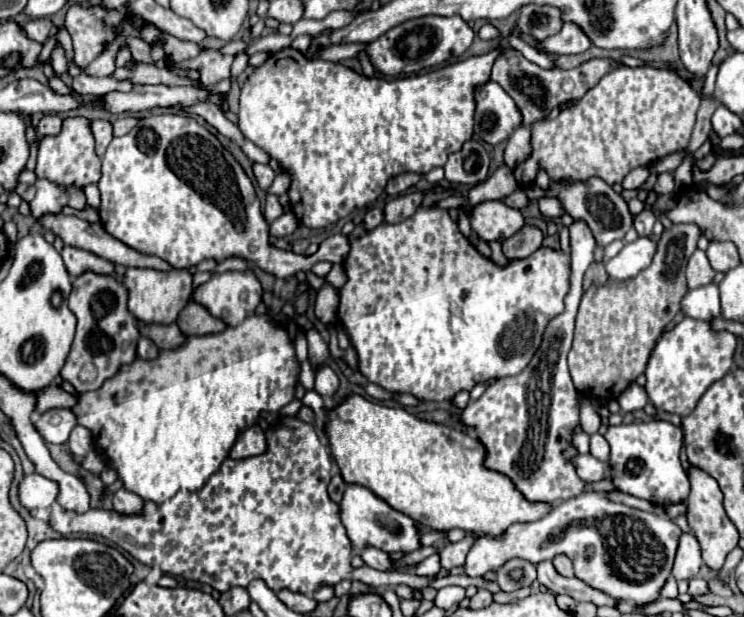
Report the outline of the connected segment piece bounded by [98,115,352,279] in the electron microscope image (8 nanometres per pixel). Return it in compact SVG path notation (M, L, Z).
M186 115L144 117L128 135L114 137L102 157L102 177L98 181L98 189L102 195L98 211L104 229L128 247L168 261L174 269L186 269L206 259L224 261L228 257L242 257L266 273L286 279L298 271L308 273L318 261L342 263L352 249L350 235L342 233L324 239L312 255L300 255L274 247L270 243L270 225L262 215L252 181L234 155L226 151L206 127Z

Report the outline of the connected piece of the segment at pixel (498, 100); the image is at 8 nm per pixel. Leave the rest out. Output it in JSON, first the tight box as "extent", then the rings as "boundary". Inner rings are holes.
{"extent":[474,81,520,145],"boundary":[[[486,81],[474,93],[474,135],[490,145],[508,139],[520,125],[520,111],[512,97],[494,81]]]}

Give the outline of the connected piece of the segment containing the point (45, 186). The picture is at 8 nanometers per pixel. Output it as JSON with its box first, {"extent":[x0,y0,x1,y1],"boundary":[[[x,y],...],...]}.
{"extent":[30,179,86,217],"boundary":[[[38,179],[35,183],[36,195],[30,203],[32,215],[38,217],[42,213],[60,213],[62,205],[72,205],[76,209],[86,207],[86,197],[74,187],[58,187],[47,179]]]}

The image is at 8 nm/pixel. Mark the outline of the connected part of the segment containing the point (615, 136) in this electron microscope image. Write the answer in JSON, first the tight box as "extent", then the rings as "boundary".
{"extent":[514,65,716,185],"boundary":[[[716,65],[710,69],[708,79],[702,87],[702,93],[686,87],[686,83],[672,71],[652,69],[652,67],[618,67],[606,73],[596,87],[592,87],[576,105],[558,113],[556,119],[542,121],[532,125],[532,155],[528,161],[520,163],[514,169],[516,181],[520,185],[532,185],[536,177],[536,169],[544,167],[550,179],[588,179],[600,177],[608,185],[620,183],[632,169],[640,165],[650,165],[656,159],[670,155],[674,151],[686,149],[692,137],[696,111],[700,103],[708,97],[714,97],[716,83]]]}

